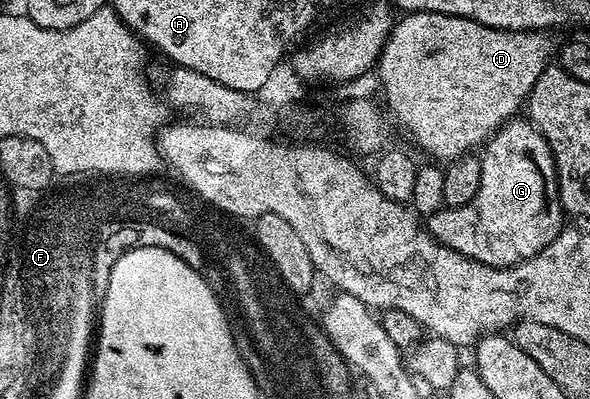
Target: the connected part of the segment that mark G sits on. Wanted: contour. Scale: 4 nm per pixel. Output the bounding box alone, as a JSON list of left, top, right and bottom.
[426,117,566,267]

